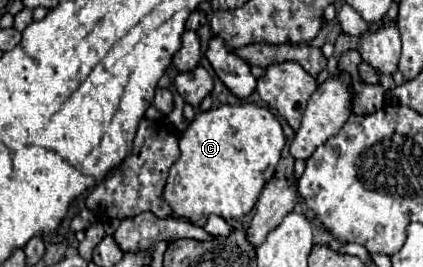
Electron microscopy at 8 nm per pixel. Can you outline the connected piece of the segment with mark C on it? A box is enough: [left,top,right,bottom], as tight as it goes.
[163,103,285,225]

